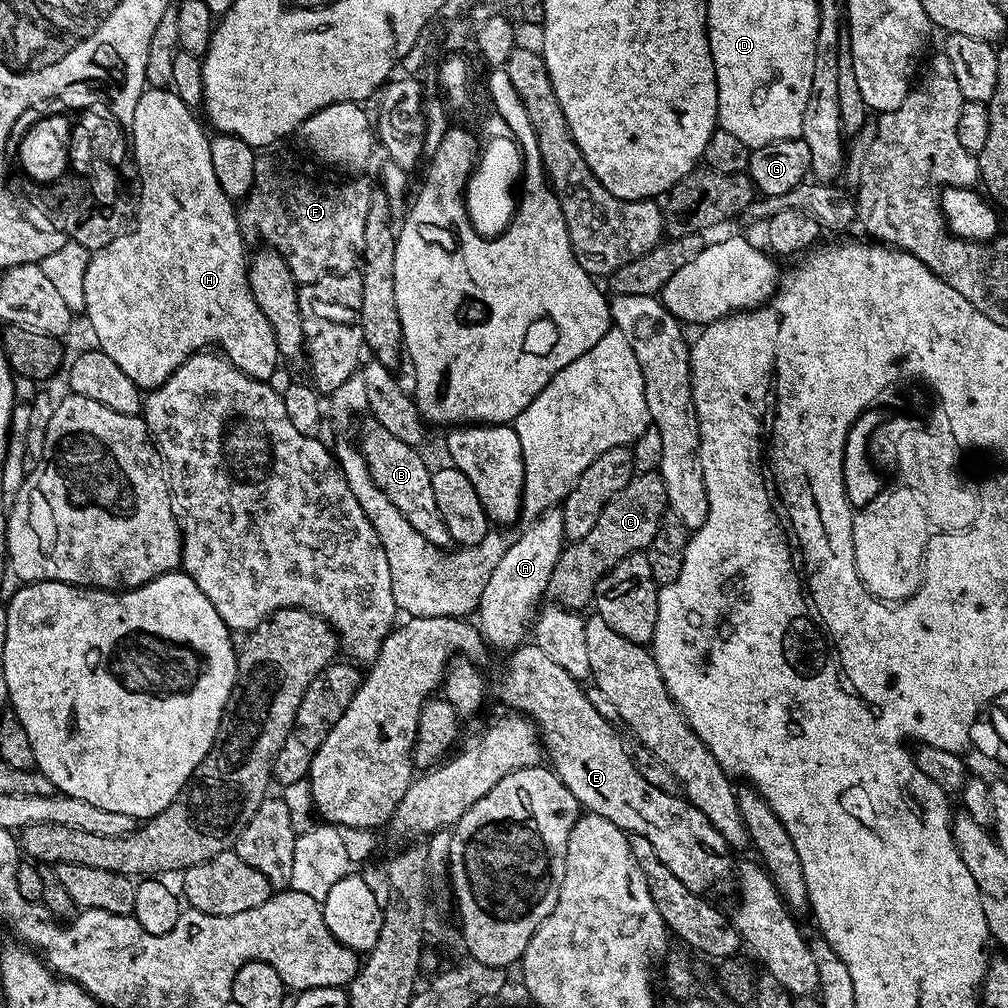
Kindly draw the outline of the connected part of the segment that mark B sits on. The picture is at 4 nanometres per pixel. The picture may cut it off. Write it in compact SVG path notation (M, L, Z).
M368 422L365 426L358 447L378 490L382 490L382 494L402 510L406 522L410 522L426 542L447 549L452 544L450 530L446 530L446 522L442 522L442 513L438 511L438 502L434 499L433 469L428 468L427 462L420 457L421 449L394 438L390 430L382 430L382 426L375 422Z

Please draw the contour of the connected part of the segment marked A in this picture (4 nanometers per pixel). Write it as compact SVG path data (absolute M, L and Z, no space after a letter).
M559 507L546 509L527 525L528 529L517 540L509 543L506 554L498 562L486 590L482 590L478 609L478 627L489 649L497 648L503 654L525 643L527 634L534 624L538 605L548 591L548 583L554 574L554 566L560 561L566 547L564 534L564 513Z

